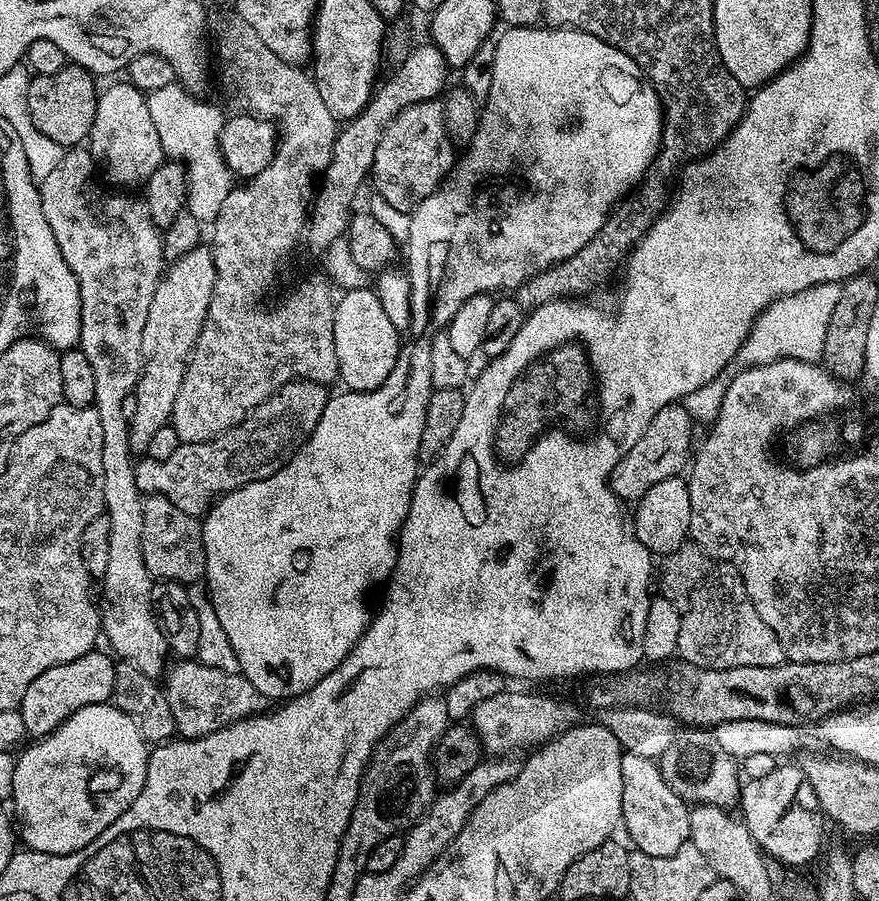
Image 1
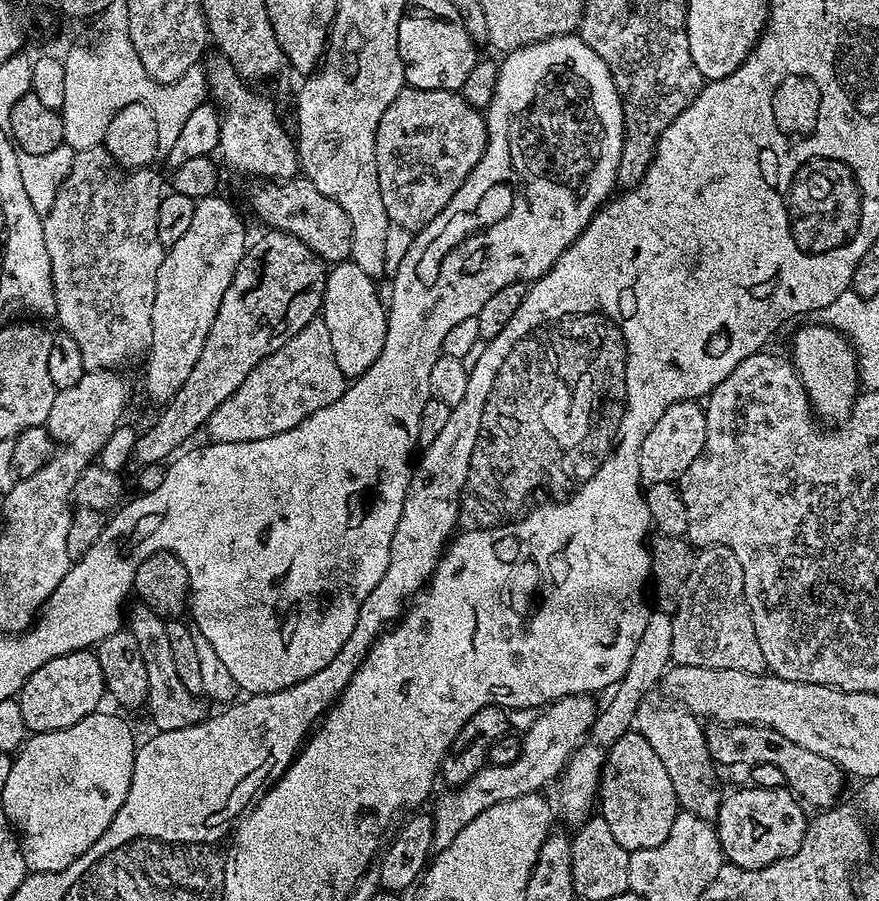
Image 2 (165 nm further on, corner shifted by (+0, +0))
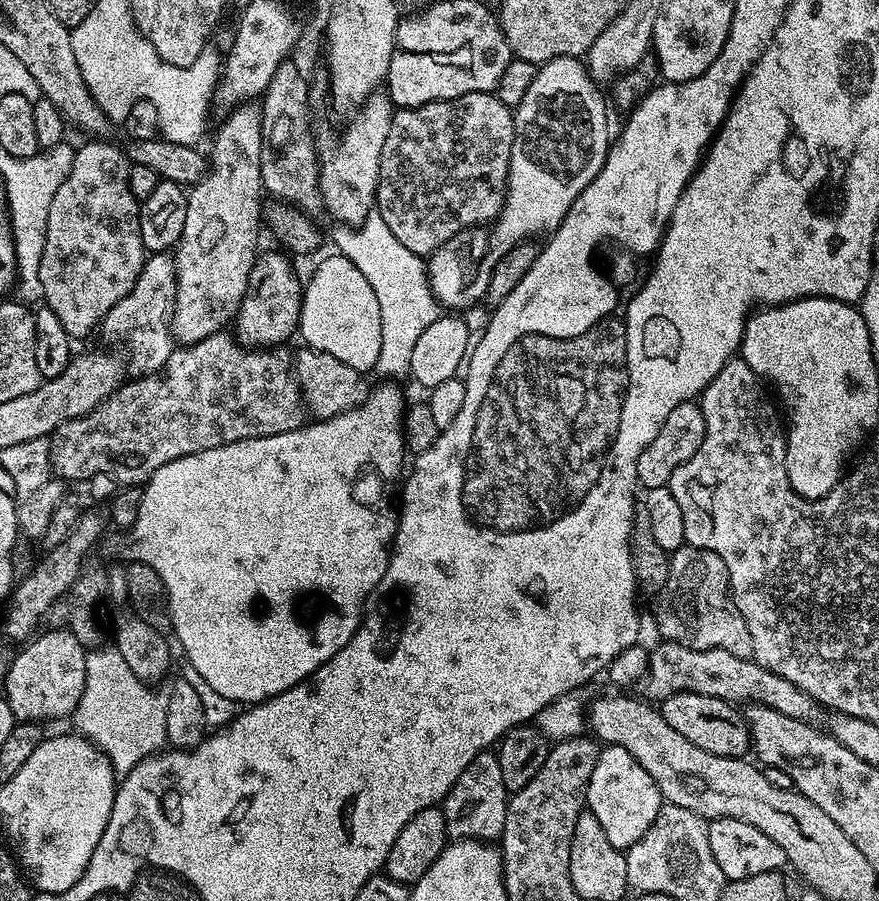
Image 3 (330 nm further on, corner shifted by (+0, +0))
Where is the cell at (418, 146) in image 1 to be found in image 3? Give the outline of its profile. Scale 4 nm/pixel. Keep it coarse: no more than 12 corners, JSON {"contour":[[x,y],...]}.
{"contour":[[396,108],[375,211],[427,258],[495,221],[514,112]]}

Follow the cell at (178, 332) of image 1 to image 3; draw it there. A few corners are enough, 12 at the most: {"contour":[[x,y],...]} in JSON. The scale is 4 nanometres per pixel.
{"contour":[[262,118],[219,121],[174,249],[172,339],[235,321],[258,255]]}

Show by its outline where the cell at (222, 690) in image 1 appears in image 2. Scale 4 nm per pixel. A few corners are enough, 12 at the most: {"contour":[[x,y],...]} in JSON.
{"contour":[[142,603],[128,612],[146,661],[156,732],[200,724],[209,705],[174,671],[165,621]]}

